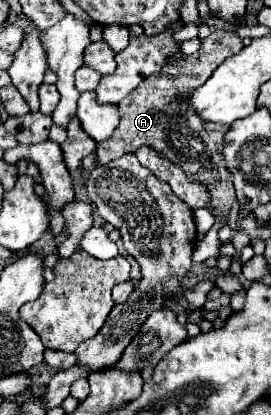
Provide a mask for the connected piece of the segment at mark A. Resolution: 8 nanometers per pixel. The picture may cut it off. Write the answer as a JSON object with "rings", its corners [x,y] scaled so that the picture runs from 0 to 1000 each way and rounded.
{"rings":[[[801,70],[764,94],[742,99],[742,118],[727,128],[683,133],[668,142],[638,142],[638,152],[594,161],[587,176],[550,181],[550,190],[535,190],[498,219],[483,219],[476,234],[461,234],[439,248],[446,296],[402,335],[358,349],[365,393],[373,398],[410,393],[432,378],[498,369],[520,349],[557,349],[624,388],[653,388],[653,398],[668,398],[675,412],[705,422],[720,436],[756,441],[786,470],[771,499],[779,513],[793,523],[838,528],[838,513],[852,508],[852,494],[867,484],[860,422],[838,407],[815,369],[823,330],[830,316],[845,316],[845,301],[742,296],[742,287],[727,287],[727,272],[697,267],[697,243],[668,239],[668,229],[697,234],[697,219],[742,210],[742,200],[756,200],[838,137],[882,128],[889,118],[897,104],[867,80]]]}

